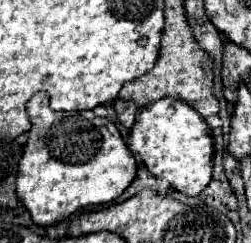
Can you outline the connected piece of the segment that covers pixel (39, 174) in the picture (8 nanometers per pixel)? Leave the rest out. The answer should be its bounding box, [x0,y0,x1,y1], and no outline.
[17,93,137,225]

